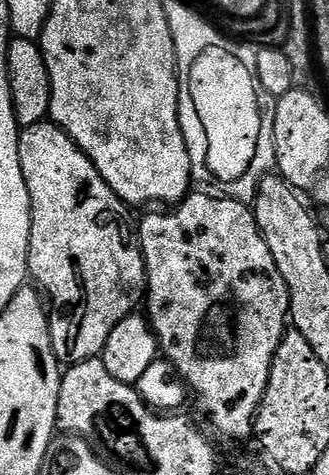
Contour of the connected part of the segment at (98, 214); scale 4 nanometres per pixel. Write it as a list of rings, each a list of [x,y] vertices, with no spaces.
[[[54,122],[34,124],[20,131],[19,161],[31,203],[27,270],[49,301],[53,354],[67,366],[102,357],[105,342],[109,342],[109,334],[113,334],[117,322],[144,303],[147,290],[147,267],[133,231],[133,220],[131,224],[127,217],[128,205],[101,178],[95,163]]]

